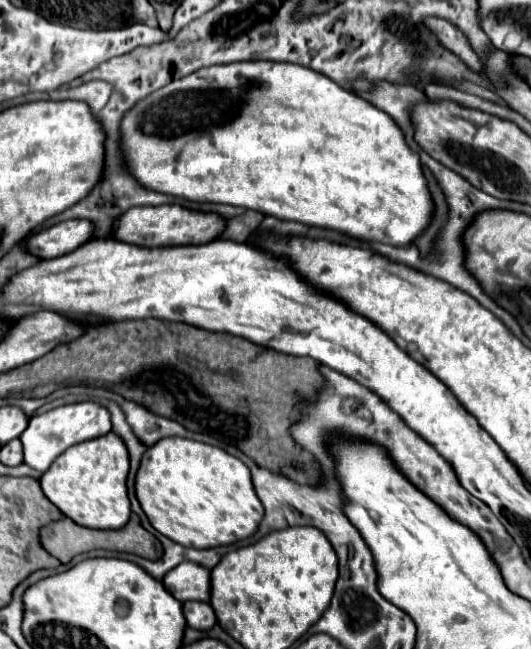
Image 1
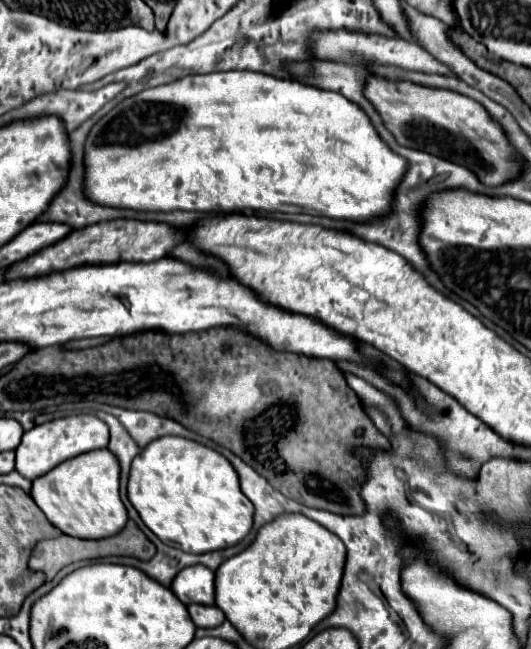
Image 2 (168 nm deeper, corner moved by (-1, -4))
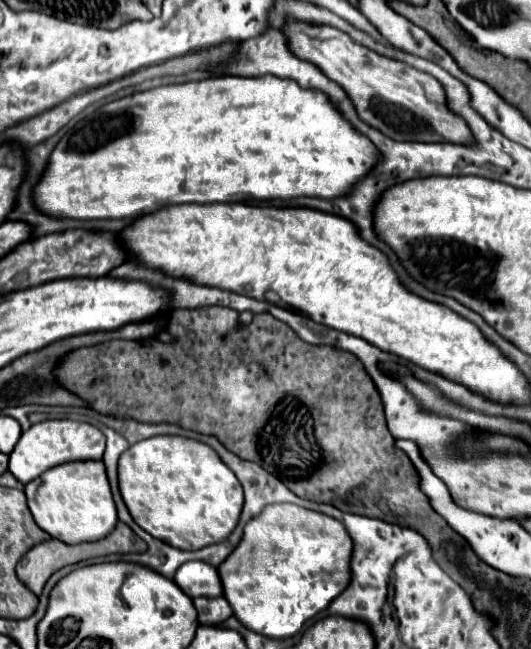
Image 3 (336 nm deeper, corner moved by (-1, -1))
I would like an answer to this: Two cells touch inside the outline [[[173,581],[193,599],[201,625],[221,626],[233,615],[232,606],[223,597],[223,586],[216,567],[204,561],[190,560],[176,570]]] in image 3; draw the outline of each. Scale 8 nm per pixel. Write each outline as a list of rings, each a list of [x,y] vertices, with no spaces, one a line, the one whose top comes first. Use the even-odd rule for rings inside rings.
[[[190,560],[176,570],[173,581],[180,589],[195,599],[196,597],[223,596],[223,586],[216,567],[204,561]]]
[[[223,596],[196,597],[193,599],[193,604],[201,625],[221,626],[226,619],[233,615],[232,606]]]

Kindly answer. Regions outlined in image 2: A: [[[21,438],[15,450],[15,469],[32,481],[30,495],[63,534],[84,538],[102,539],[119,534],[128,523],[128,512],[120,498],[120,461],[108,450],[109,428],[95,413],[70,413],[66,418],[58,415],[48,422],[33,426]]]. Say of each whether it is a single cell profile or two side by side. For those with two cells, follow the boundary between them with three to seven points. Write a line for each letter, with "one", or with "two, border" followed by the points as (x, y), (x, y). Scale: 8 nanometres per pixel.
A: two, border (106, 448), (100, 447), (74, 455), (61, 461), (32, 481)

